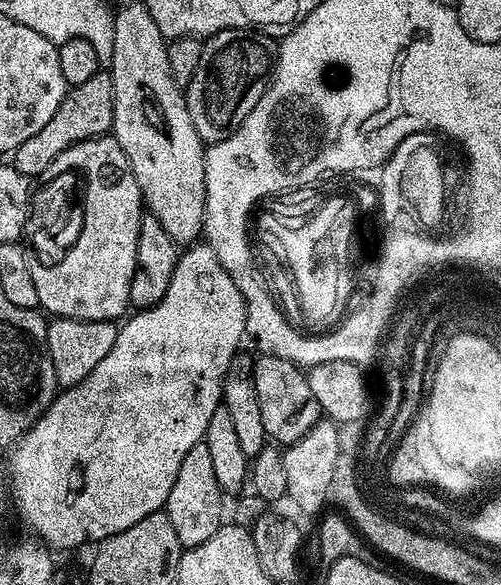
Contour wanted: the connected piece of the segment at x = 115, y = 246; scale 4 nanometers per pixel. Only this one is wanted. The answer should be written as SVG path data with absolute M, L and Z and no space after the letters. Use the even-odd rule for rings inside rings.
M112 137L88 139L71 145L63 149L63 153L59 153L59 157L55 157L55 161L51 161L46 170L50 174L57 174L57 171L65 171L65 167L85 167L85 175L88 175L88 171L93 171L93 191L97 191L97 185L101 185L101 181L105 181L105 189L111 187L117 225L115 233L109 235L107 255L99 255L99 261L93 259L91 265L85 265L85 269L79 273L67 271L67 267L63 265L46 265L38 259L30 258L29 268L31 277L35 280L35 293L39 293L40 310L58 319L120 320L131 307L129 294L133 274L137 268L137 242L143 214L141 190L131 173L131 165L123 149L119 149L116 139Z

